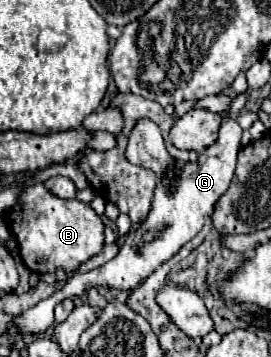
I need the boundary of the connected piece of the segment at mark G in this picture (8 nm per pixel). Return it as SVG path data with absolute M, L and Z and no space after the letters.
M226 115L222 119L220 125L220 137L218 141L208 147L204 153L198 155L198 161L194 163L184 163L184 161L176 161L168 155L160 129L148 121L142 119L128 141L128 149L126 149L126 159L134 165L142 165L144 169L152 169L156 173L158 185L154 191L154 199L152 199L152 209L148 213L148 217L126 235L124 245L120 247L118 255L108 261L106 265L84 273L84 275L74 275L58 293L54 293L50 299L40 301L38 305L34 305L32 309L24 311L16 323L18 323L18 333L42 333L46 331L52 323L54 323L54 307L58 301L62 299L72 299L72 297L80 297L88 287L96 287L96 285L108 285L114 289L134 289L134 285L138 285L138 281L142 281L142 277L148 277L158 265L162 265L164 261L168 261L172 255L176 255L180 251L180 247L184 243L188 243L210 219L214 205L218 203L218 199L228 191L232 177L234 177L234 167L236 167L236 155L240 151L240 139L242 139L242 127L238 125L238 121L230 115Z

